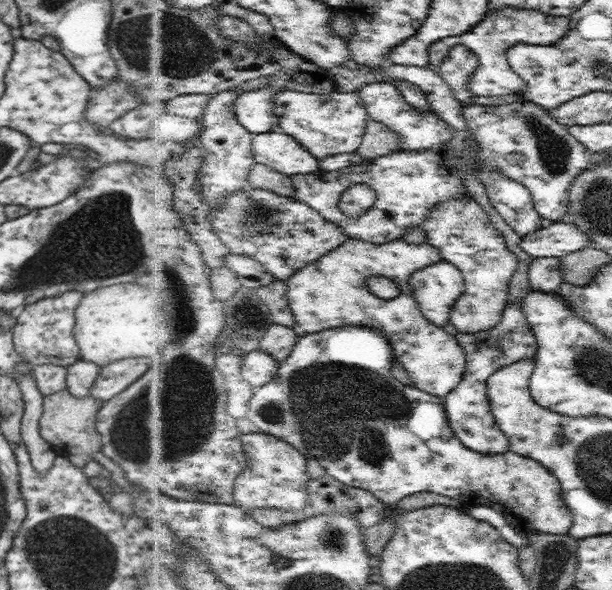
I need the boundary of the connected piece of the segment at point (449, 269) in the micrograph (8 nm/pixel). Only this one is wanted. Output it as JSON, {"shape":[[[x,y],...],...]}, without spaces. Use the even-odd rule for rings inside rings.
{"shape":[[[446,260],[416,272],[410,284],[422,311],[442,326],[451,322],[452,307],[466,292],[462,270]]]}

